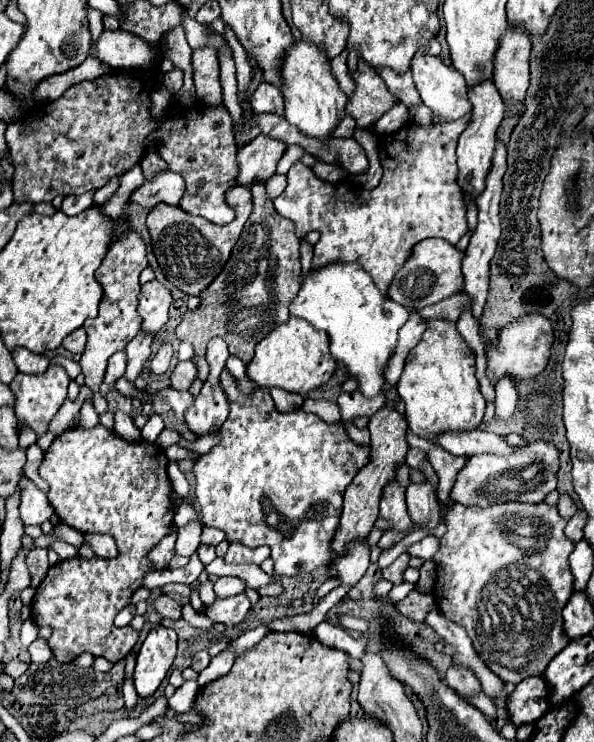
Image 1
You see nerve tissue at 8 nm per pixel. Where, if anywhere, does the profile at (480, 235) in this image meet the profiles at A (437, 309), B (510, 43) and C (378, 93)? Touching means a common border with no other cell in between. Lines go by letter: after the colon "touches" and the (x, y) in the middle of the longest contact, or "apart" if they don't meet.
A: touches (469, 298)
B: touches (501, 142)
C: apart

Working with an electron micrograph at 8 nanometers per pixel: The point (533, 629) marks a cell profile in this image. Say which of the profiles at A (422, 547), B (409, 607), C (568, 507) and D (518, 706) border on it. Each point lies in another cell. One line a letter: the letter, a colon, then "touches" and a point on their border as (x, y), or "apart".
A: touches (436, 550)
B: touches (434, 598)
C: touches (559, 514)
D: touches (526, 678)

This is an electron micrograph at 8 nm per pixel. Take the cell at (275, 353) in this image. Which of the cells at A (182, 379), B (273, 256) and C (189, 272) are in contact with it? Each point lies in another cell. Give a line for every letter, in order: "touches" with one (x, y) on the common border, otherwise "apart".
A: apart
B: touches (263, 337)
C: apart

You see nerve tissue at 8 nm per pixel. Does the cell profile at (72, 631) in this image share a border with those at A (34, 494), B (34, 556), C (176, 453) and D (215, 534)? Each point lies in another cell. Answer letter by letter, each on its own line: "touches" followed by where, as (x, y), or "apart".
A: touches (49, 503)
B: touches (44, 577)
C: touches (166, 455)
D: apart

